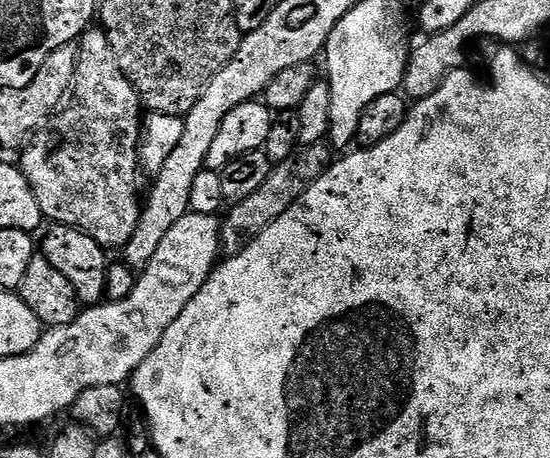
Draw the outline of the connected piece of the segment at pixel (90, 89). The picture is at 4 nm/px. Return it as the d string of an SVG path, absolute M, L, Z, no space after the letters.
M88 28L78 38L78 44L80 51L76 64L74 96L71 98L72 106L70 101L67 107L61 108L47 122L46 127L33 133L31 141L19 154L21 157L18 165L32 184L38 207L42 207L49 222L75 225L86 235L93 237L99 245L123 247L130 235L134 235L134 227L138 227L142 208L142 100L139 91L123 74L122 67L111 50L110 39L102 28Z

